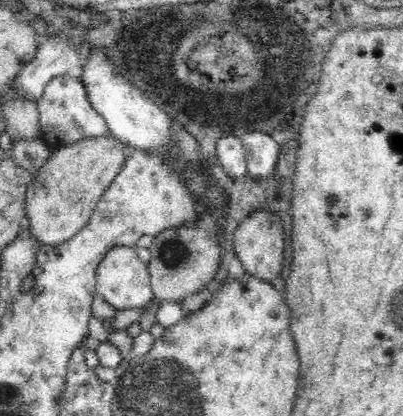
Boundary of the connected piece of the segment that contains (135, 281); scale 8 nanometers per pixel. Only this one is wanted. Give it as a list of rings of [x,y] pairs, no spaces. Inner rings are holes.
[[[122,246],[106,251],[96,271],[96,292],[117,311],[146,307],[153,299],[151,289],[149,267],[143,263],[135,248]]]

